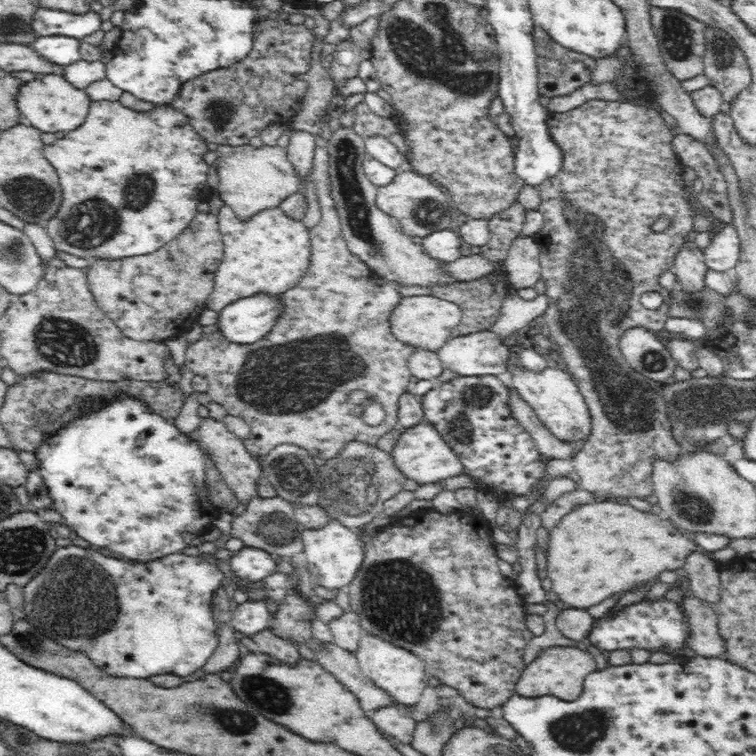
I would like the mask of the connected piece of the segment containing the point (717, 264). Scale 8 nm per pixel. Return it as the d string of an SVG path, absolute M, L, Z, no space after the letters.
M726 225L716 233L709 245L703 248L705 264L712 271L727 271L734 268L740 254L740 239L736 227Z

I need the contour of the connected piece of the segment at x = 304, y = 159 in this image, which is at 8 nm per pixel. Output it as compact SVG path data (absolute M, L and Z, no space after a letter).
M293 129L286 149L290 161L305 181L313 167L316 150L314 136L305 130Z

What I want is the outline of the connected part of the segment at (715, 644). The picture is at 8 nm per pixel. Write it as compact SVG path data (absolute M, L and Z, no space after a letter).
M683 594L683 597L678 605L686 621L690 623L690 634L686 644L694 650L696 660L704 657L722 658L726 652L726 645L722 635L718 633L718 621L713 606L693 595Z

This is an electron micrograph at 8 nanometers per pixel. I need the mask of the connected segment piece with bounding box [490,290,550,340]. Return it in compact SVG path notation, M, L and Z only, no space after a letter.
M512 290L504 298L504 309L498 321L491 326L490 332L498 334L504 340L518 330L534 324L534 320L543 316L550 304L546 294L537 296L534 300L523 300L519 294Z

